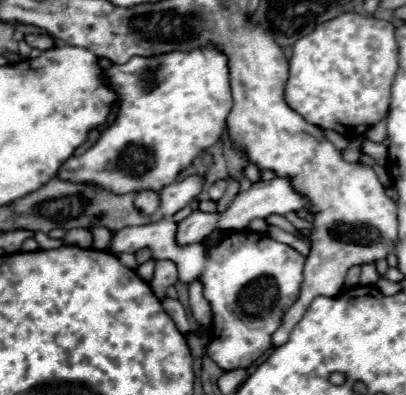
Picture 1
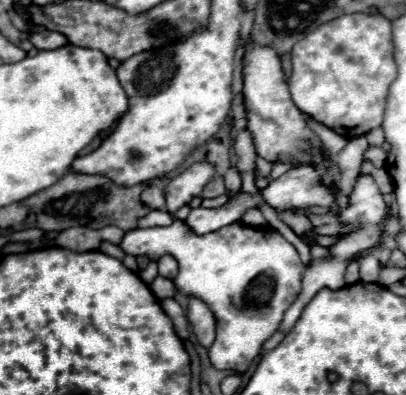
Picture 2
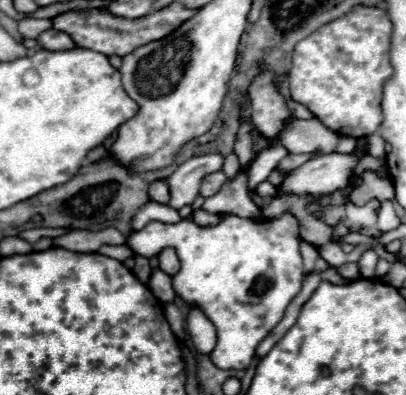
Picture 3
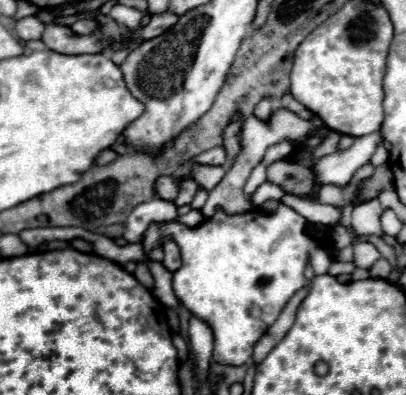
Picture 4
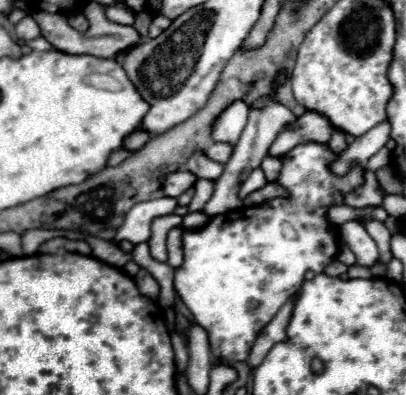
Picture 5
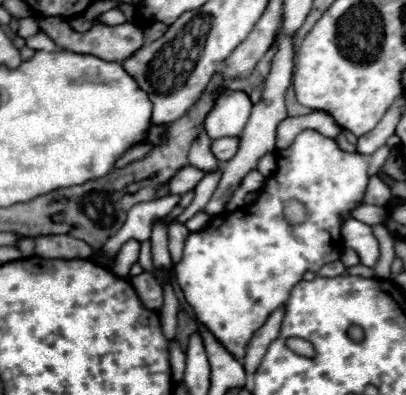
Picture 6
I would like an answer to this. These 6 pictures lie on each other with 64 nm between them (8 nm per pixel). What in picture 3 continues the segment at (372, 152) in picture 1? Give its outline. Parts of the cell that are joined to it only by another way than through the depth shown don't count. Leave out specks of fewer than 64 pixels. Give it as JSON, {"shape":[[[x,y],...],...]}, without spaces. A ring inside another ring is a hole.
{"shape":[[[364,156],[362,160],[360,160],[360,164],[356,166],[356,176],[360,176],[364,170],[376,170],[376,168],[380,168],[384,164],[384,160],[380,160],[380,158],[372,158],[372,156]]]}

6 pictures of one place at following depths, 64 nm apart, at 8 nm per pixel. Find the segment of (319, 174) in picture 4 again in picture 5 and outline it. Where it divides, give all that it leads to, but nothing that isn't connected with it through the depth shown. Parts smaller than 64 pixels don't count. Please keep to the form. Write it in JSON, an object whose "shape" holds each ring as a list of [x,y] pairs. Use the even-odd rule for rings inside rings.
{"shape":[[[382,120],[376,128],[366,132],[364,136],[356,138],[348,150],[344,150],[338,160],[332,164],[332,172],[338,176],[344,176],[354,164],[366,164],[370,156],[374,156],[390,138],[390,124],[388,120]]]}

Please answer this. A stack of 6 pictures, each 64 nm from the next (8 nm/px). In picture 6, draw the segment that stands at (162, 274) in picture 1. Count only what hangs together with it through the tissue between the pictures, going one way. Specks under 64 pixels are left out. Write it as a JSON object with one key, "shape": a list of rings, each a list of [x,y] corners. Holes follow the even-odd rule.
{"shape":[[[172,222],[170,224],[170,238],[168,238],[168,244],[170,244],[170,254],[172,254],[172,262],[176,264],[180,258],[182,258],[182,248],[184,248],[184,242],[188,238],[190,230],[180,224],[180,222]]]}

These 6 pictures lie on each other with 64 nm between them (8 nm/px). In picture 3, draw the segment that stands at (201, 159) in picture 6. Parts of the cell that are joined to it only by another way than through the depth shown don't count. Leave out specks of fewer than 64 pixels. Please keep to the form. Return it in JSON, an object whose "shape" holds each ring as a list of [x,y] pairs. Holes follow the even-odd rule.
{"shape":[[[218,170],[218,172],[212,172],[212,174],[204,176],[202,186],[200,186],[200,194],[202,194],[204,198],[212,196],[212,194],[216,194],[216,192],[222,188],[222,184],[224,184],[224,182],[226,182],[226,174],[224,174],[222,170]]]}

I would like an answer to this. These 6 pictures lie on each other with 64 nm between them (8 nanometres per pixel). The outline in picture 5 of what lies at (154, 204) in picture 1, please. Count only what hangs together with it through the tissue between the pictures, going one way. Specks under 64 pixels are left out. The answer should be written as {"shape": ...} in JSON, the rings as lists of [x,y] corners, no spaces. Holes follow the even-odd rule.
{"shape":[[[178,170],[174,174],[170,174],[162,186],[164,194],[166,196],[172,196],[172,198],[178,198],[180,194],[184,194],[188,188],[194,186],[194,182],[198,180],[198,176],[192,176],[192,172],[188,170]]]}

